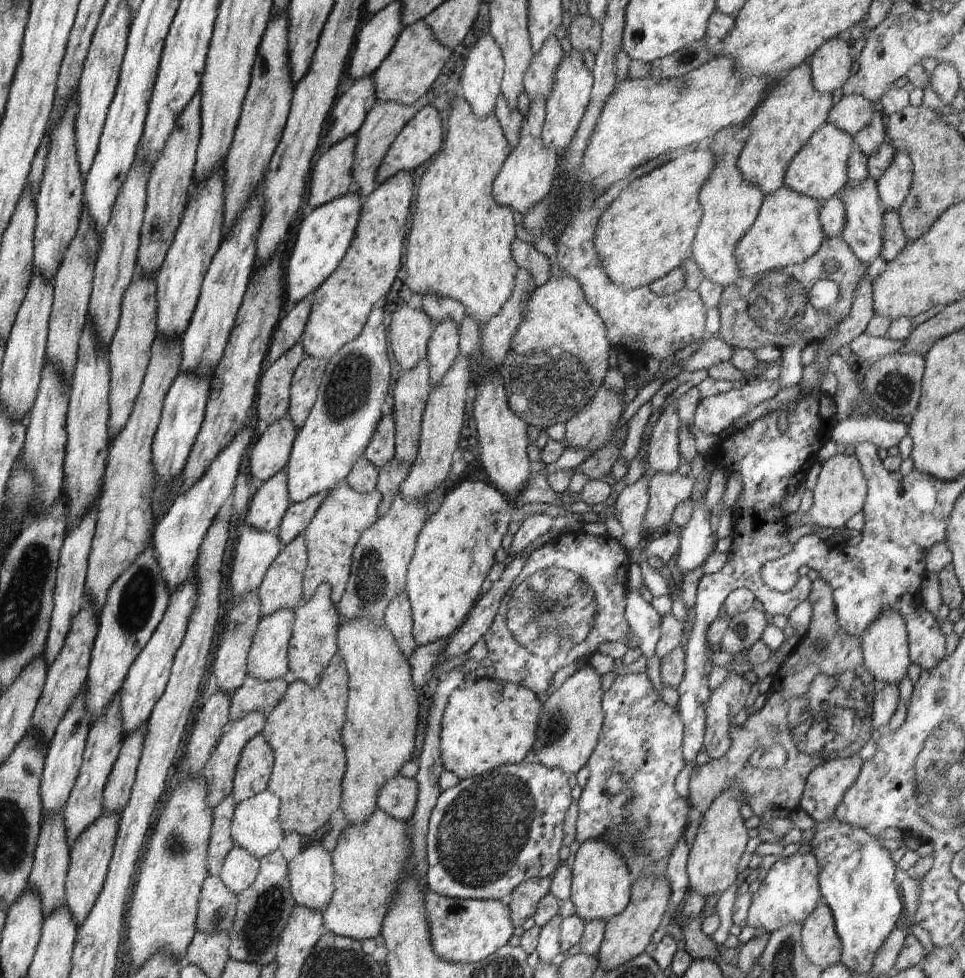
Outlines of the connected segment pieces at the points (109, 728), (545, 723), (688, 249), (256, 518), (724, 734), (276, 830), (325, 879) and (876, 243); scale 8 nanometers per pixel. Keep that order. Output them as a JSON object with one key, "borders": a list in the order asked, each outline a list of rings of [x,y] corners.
{"borders":[[[[121,690],[114,695],[113,701],[107,707],[105,713],[90,727],[79,775],[62,812],[67,843],[70,849],[79,834],[82,834],[82,831],[85,831],[86,827],[89,827],[102,814],[103,790],[120,754],[124,740],[124,732],[121,730],[121,716],[119,715],[120,701]]],[[[590,664],[574,671],[559,688],[549,694],[548,699],[543,702],[537,724],[537,737],[533,746],[536,760],[548,768],[562,770],[567,776],[577,774],[580,768],[587,766],[604,722],[605,712],[601,705],[603,694],[601,675]]],[[[696,147],[687,148],[679,158],[623,187],[619,196],[601,214],[594,233],[594,246],[602,260],[602,268],[613,283],[635,289],[648,286],[674,269],[683,268],[684,260],[693,256],[692,245],[703,213],[698,200],[699,190],[715,164],[715,156],[708,148],[704,151]]],[[[287,468],[263,482],[250,498],[245,524],[266,533],[276,532],[290,506]]],[[[728,675],[724,682],[711,690],[706,709],[704,750],[712,759],[720,758],[730,748],[729,728],[734,716],[746,706],[751,684],[740,675]]],[[[268,789],[238,803],[231,822],[231,835],[235,844],[251,852],[258,860],[278,850],[278,844],[285,836],[279,821],[280,805],[280,798]]],[[[310,846],[287,862],[289,887],[296,904],[324,912],[334,892],[331,853],[323,846]]],[[[868,176],[866,180],[860,181],[853,187],[842,188],[838,196],[844,203],[846,219],[841,237],[858,260],[870,265],[875,258],[881,256],[884,236],[883,214],[885,212],[877,191],[877,182]]]]}

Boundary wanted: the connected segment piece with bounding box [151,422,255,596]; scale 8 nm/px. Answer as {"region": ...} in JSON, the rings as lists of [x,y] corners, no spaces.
{"region":[[[248,422],[245,428],[235,436],[235,439],[218,454],[214,462],[211,462],[202,478],[199,478],[199,481],[188,489],[188,492],[178,494],[169,511],[159,521],[156,521],[151,540],[153,555],[158,566],[161,566],[161,575],[170,596],[192,576],[205,534],[216,518],[218,510],[224,506],[226,498],[232,494],[232,484],[234,484],[241,462],[244,464],[244,458],[246,459],[244,453],[250,443],[252,432],[255,430],[249,427]]]}

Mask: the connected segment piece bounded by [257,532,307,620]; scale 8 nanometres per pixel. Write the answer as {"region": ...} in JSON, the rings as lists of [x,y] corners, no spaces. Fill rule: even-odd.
{"region":[[[304,532],[299,534],[288,546],[281,549],[280,554],[274,559],[266,571],[263,581],[257,590],[259,596],[261,620],[273,615],[280,609],[296,608],[303,601],[303,580],[307,567],[307,546]]]}

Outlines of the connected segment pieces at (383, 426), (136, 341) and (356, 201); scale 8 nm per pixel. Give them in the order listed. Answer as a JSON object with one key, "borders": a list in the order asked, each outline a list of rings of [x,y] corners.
{"borders":[[[[384,415],[363,454],[377,469],[395,458],[395,420]]],[[[136,275],[128,285],[121,302],[121,315],[117,329],[108,346],[110,367],[109,424],[107,425],[108,442],[112,442],[124,428],[137,399],[145,370],[147,369],[153,339],[156,337],[157,323],[157,286],[155,278]]],[[[357,192],[312,209],[298,228],[297,241],[286,266],[284,308],[289,309],[315,290],[332,274],[345,257],[361,216],[362,198]]]]}

